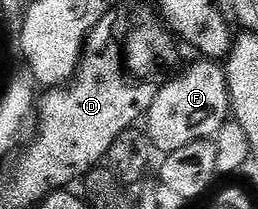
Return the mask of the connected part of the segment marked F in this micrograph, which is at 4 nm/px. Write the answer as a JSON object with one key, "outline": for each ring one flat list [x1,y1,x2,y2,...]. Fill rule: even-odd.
{"outline":[[195,59,180,77,155,89,153,107,145,118,145,132,156,154,178,151,188,143,210,141,221,131,231,113,231,96,227,90,227,71,218,60]]}

